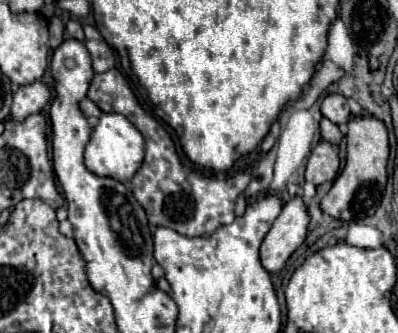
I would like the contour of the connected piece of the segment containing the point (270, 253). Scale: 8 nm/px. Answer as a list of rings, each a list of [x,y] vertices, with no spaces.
[[[291,197],[281,215],[271,225],[261,243],[261,263],[267,271],[281,271],[291,253],[305,241],[309,227],[309,213],[301,197]]]

